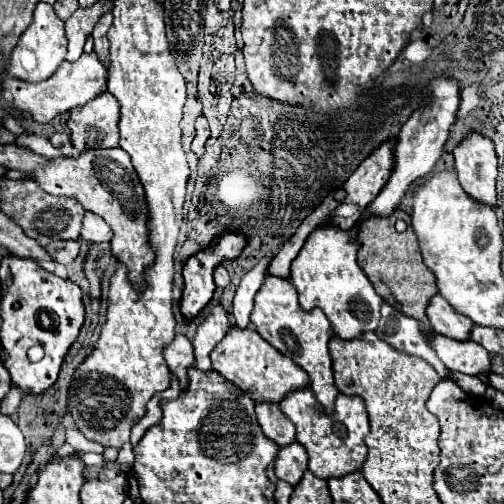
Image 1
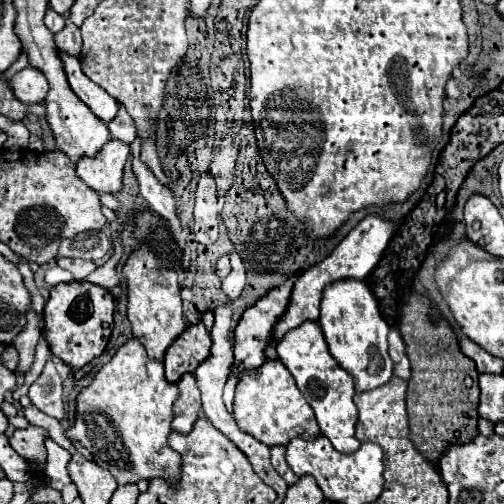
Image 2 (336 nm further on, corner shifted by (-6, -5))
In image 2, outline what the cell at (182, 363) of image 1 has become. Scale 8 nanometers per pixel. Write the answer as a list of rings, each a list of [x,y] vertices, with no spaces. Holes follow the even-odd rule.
[[[185,374],[179,382],[179,398],[173,406],[173,422],[171,428],[175,432],[187,434],[193,430],[195,420],[201,416],[201,400],[199,400],[199,388],[195,384],[193,374]]]

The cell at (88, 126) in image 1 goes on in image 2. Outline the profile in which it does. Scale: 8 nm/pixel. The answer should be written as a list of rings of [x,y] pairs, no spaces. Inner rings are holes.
[[[111,140],[103,146],[103,152],[99,156],[77,162],[77,176],[97,194],[115,194],[123,186],[121,178],[127,156],[129,156],[127,144]]]

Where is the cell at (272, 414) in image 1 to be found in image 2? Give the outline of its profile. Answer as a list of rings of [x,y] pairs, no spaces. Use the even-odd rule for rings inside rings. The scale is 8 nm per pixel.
[[[271,448],[271,464],[273,468],[279,472],[281,478],[285,478],[287,486],[293,486],[299,478],[291,472],[291,468],[287,468],[285,464],[285,448]]]

